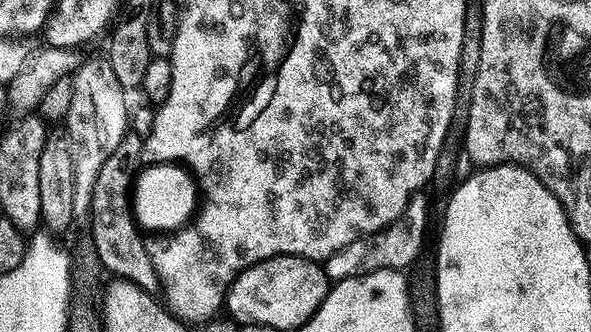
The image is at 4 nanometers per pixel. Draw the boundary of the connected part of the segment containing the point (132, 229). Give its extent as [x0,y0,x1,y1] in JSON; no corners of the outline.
[92,167,161,294]

